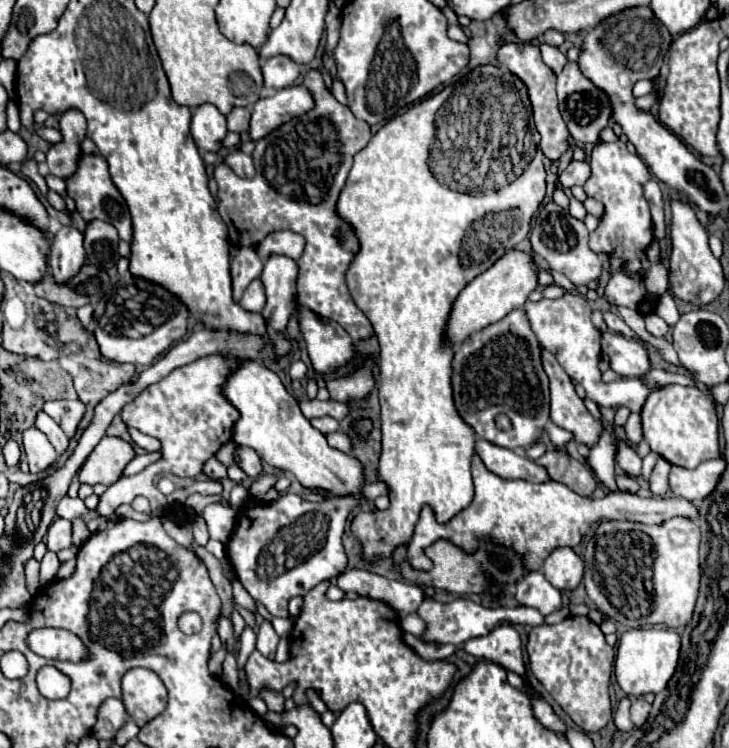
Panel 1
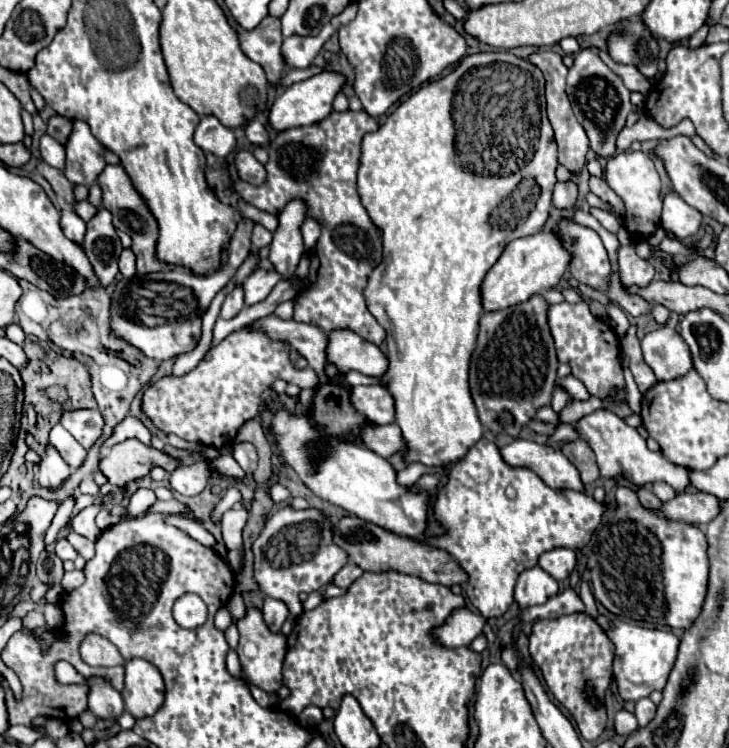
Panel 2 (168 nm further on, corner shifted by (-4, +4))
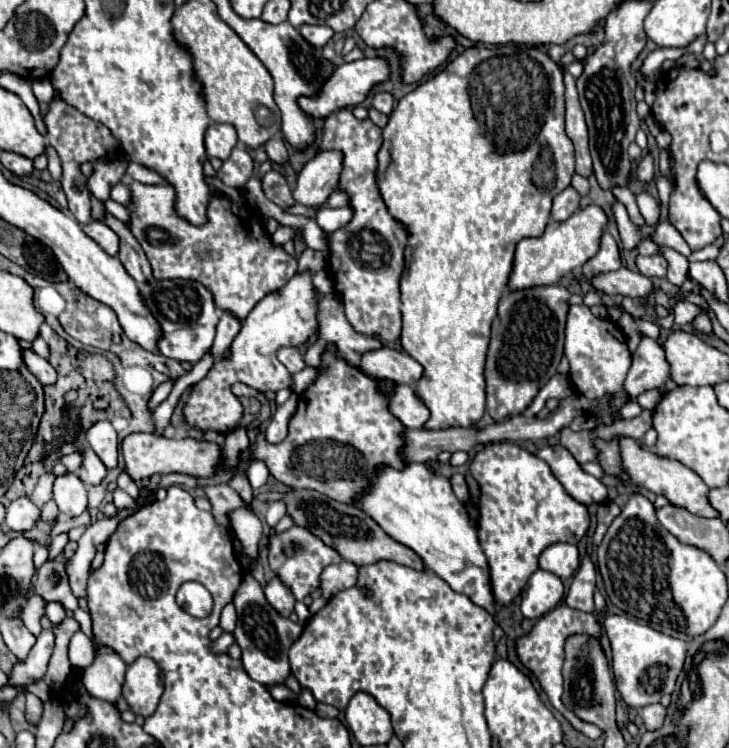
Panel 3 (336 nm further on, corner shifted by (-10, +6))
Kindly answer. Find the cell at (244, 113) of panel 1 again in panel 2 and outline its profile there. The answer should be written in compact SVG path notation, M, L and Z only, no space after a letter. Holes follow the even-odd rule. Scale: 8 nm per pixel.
M251 121L249 127L245 129L245 135L247 135L247 139L249 139L251 143L255 143L255 145L265 145L265 143L269 143L269 135L267 135L263 123L259 123L259 121Z

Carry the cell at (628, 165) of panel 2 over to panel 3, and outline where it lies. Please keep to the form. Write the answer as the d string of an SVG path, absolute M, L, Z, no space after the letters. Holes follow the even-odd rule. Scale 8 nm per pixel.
M645 155L641 159L641 163L637 165L637 179L639 181L651 181L653 177L655 177L655 173L653 173L653 157Z

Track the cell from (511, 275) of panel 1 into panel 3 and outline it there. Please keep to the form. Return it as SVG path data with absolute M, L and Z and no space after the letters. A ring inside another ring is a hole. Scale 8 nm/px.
M587 205L573 213L567 221L549 221L547 229L537 239L523 239L517 243L513 273L509 279L509 291L519 291L535 285L553 285L563 275L571 273L573 269L583 267L599 251L599 241L603 229L607 225L607 213L599 205Z

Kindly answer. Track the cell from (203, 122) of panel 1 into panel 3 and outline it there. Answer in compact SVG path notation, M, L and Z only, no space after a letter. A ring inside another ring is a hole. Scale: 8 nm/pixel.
M211 123L205 133L205 149L209 157L227 159L231 149L237 145L237 131L233 125L227 123Z

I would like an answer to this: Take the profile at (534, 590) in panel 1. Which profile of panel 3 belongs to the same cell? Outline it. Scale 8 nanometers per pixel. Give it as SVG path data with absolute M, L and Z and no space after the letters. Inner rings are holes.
M537 569L521 595L523 601L520 603L520 610L523 615L527 619L537 619L555 609L555 605L563 599L563 583L557 575Z

